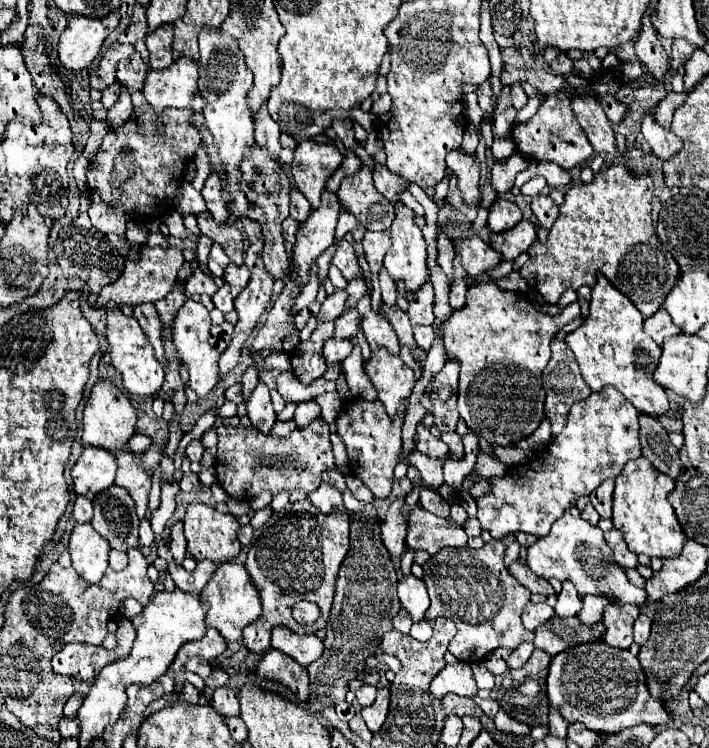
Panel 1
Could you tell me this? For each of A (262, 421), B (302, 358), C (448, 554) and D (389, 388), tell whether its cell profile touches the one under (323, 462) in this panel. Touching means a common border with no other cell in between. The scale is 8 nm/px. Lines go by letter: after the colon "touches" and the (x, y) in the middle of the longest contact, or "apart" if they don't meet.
A: touches (260, 430)
B: apart
C: apart
D: apart

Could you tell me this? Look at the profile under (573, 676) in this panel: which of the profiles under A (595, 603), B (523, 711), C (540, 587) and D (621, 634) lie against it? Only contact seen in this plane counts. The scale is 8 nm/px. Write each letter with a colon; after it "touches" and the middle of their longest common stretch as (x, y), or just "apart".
A: apart
B: touches (546, 682)
C: apart
D: touches (613, 645)

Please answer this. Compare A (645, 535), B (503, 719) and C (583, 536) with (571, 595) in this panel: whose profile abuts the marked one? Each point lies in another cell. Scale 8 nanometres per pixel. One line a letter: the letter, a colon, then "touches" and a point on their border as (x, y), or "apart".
A: apart
B: apart
C: touches (574, 586)

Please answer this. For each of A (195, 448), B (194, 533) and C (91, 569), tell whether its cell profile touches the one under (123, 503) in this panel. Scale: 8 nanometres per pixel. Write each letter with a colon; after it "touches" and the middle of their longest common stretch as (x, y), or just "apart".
A: apart
B: apart
C: touches (101, 535)

